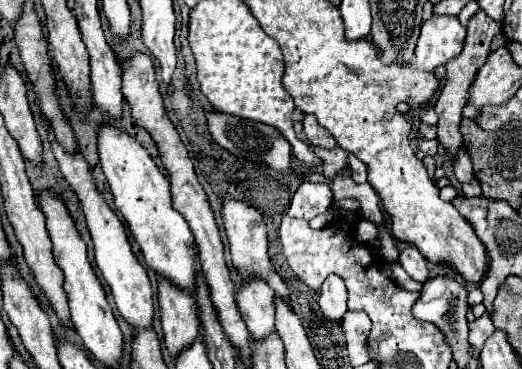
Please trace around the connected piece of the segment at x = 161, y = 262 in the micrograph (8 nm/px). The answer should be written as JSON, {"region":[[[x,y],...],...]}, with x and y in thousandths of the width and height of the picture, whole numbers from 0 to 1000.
{"region":[[[209,339],[190,350],[190,431],[220,534],[220,556],[239,588],[259,653],[266,659],[278,713],[305,751],[316,751],[335,778],[362,789],[374,805],[377,664],[358,599],[331,561],[324,491],[301,458],[285,415],[255,371]]]}

